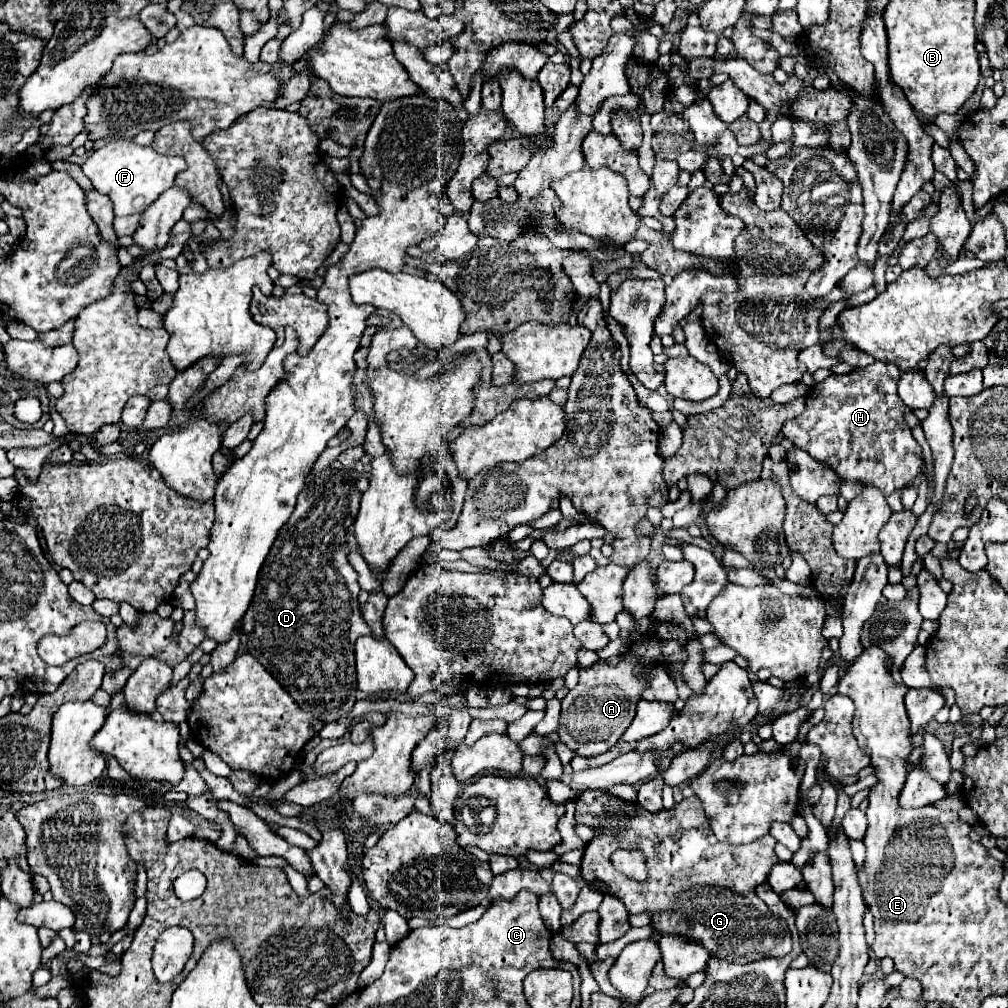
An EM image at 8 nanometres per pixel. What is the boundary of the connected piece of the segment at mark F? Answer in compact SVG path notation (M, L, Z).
M113 137L91 151L81 169L93 187L111 199L115 215L133 215L143 213L163 191L173 187L175 175L185 169L185 159L179 155L161 155L151 147L137 145L133 139Z

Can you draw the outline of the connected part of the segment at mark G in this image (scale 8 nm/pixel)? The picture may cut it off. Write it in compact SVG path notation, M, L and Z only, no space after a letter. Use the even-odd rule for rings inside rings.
M603 789L581 791L575 807L575 823L583 823L595 831L595 837L585 847L581 861L581 877L585 879L585 883L591 889L621 899L631 913L651 911L653 925L659 933L681 933L685 937L691 937L693 941L701 943L709 953L733 963L751 963L763 957L785 957L791 951L793 941L785 939L783 935L777 937L777 933L787 931L785 921L773 915L761 899L755 899L755 887L767 881L773 865L779 863L773 851L775 839L771 835L765 835L749 845L725 845L713 837L697 795L683 799L669 811L663 809L659 813L649 813L641 811L635 803L611 797ZM617 849L641 849L645 853L649 867L649 881L645 885L629 881L625 875L613 869L609 857Z

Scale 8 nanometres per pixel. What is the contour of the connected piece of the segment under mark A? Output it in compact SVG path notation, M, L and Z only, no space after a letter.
M657 623L649 633L641 635L639 643L633 643L629 649L631 651L627 651L627 655L601 661L601 665L597 665L601 671L597 669L597 673L595 665L591 669L579 669L577 687L571 689L561 701L563 707L557 733L561 741L577 755L593 757L605 753L625 733L633 721L635 707L641 701L641 691L645 691L645 667L665 667L665 671L669 671L671 679L675 681L681 699L691 695L691 687L683 679L683 665L689 657L687 631L683 623Z

